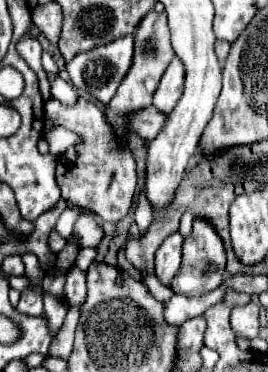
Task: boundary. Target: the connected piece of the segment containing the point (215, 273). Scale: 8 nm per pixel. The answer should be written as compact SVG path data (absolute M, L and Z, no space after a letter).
M196 217L192 225L192 233L184 239L184 245L182 245L182 265L170 283L172 291L190 295L190 297L214 291L224 281L224 271L226 271L226 251L220 235L216 233L214 225L208 219Z

